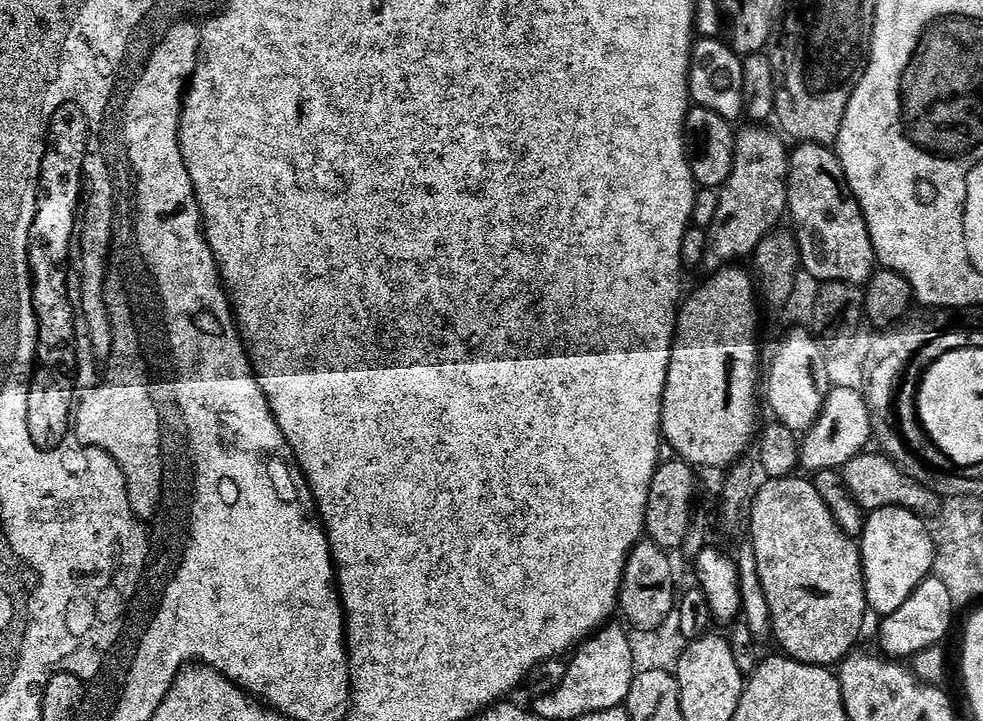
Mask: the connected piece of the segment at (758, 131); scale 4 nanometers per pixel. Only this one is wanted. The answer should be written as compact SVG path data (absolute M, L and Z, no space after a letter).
M740 128L736 137L736 161L730 178L724 183L719 193L720 205L716 208L716 221L712 224L712 237L708 240L708 253L704 264L708 270L719 270L733 262L740 262L743 256L751 257L757 246L769 232L777 227L780 219L785 219L788 207L788 166L790 148L787 148L785 137L779 131L771 132L768 128Z

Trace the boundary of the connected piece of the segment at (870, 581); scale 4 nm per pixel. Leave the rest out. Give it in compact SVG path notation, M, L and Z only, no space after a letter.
M880 508L877 512L868 512L868 521L864 524L864 537L859 537L860 556L864 560L864 589L868 599L869 609L877 612L877 617L883 618L894 614L898 606L902 606L912 597L912 592L922 581L929 579L933 571L937 547L933 533L921 517L907 512L905 508Z

